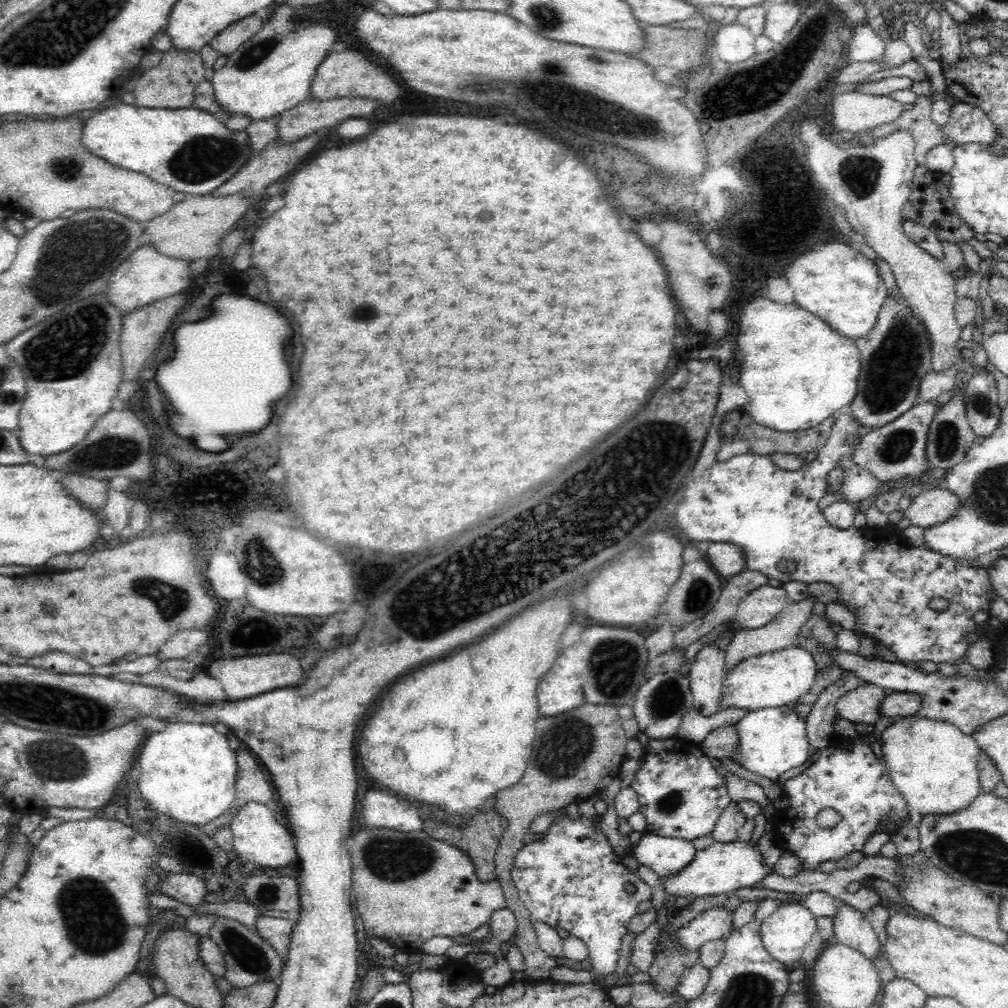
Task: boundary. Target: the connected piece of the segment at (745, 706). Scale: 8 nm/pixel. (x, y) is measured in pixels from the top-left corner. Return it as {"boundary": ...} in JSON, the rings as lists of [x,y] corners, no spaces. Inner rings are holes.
{"boundary":[[[797,646],[748,657],[725,672],[719,708],[755,711],[761,708],[793,706],[800,696],[809,692],[816,674],[816,665],[811,654]]]}

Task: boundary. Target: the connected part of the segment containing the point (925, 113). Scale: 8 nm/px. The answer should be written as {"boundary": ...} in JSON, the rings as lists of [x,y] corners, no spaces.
{"boundary":[[[920,94],[910,110],[892,124],[876,126],[864,135],[864,141],[875,141],[892,134],[897,128],[908,129],[915,138],[915,157],[917,164],[925,162],[925,156],[934,146],[948,145],[951,148],[961,146],[945,139],[944,129],[932,119],[932,104],[929,96]]]}

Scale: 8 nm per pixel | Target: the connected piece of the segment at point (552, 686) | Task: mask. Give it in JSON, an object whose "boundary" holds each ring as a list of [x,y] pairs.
{"boundary":[[[592,626],[575,644],[559,654],[538,681],[536,696],[540,717],[556,716],[582,704],[621,707],[631,704],[645,682],[645,639],[632,630]]]}

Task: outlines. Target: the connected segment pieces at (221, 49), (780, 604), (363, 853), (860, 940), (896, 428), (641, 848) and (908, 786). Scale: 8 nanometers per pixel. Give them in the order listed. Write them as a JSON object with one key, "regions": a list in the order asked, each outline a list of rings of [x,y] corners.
{"regions":[[[[256,14],[248,16],[232,26],[228,26],[226,30],[220,32],[209,45],[216,50],[219,56],[228,57],[234,54],[252,36],[258,34],[263,27],[266,14]]],[[[765,585],[740,601],[734,619],[743,630],[757,630],[772,623],[789,602],[781,587]]],[[[363,828],[354,832],[348,842],[352,863],[352,891],[356,894],[356,910],[362,916],[367,932],[388,941],[400,956],[420,950],[423,942],[435,936],[453,938],[469,935],[488,924],[496,910],[506,907],[503,888],[498,880],[484,884],[478,880],[475,866],[462,850],[424,834],[400,832],[387,828]]],[[[844,903],[836,908],[831,917],[836,940],[864,953],[870,959],[878,954],[880,941],[866,918],[866,912]]],[[[930,402],[913,404],[898,418],[864,435],[854,450],[853,464],[870,471],[880,481],[899,480],[902,476],[920,476],[921,472],[929,469],[924,451],[927,430],[937,411],[938,407]]],[[[644,834],[638,842],[631,843],[628,855],[664,879],[688,864],[695,852],[691,842]]],[[[914,713],[889,721],[882,726],[879,736],[883,750],[883,763],[898,791],[910,808],[920,814],[953,813],[964,808],[977,794],[982,793],[979,783],[978,760],[982,753],[976,741],[956,725]]]]}

